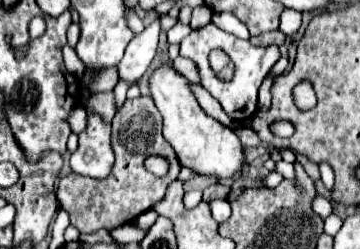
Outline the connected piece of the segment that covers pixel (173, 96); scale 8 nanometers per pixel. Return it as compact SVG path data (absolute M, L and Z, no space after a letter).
M172 61L162 63L150 75L150 95L164 119L164 139L174 147L182 167L190 167L198 175L214 175L218 179L228 179L244 165L244 153L236 133L212 119L200 107L192 93L190 81L174 69Z

